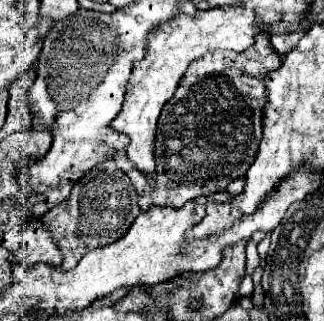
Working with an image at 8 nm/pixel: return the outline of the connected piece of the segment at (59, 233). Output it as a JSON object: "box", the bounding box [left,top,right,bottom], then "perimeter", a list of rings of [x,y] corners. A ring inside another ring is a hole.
{"box":[43,160,139,270],"perimeter":[[[107,160],[101,166],[95,166],[79,182],[75,182],[69,198],[51,208],[43,216],[43,222],[49,226],[57,246],[65,256],[61,268],[71,270],[71,266],[77,266],[85,250],[91,250],[93,246],[105,246],[121,238],[121,234],[129,230],[139,212],[137,194],[129,176],[119,170],[113,160]]]}

